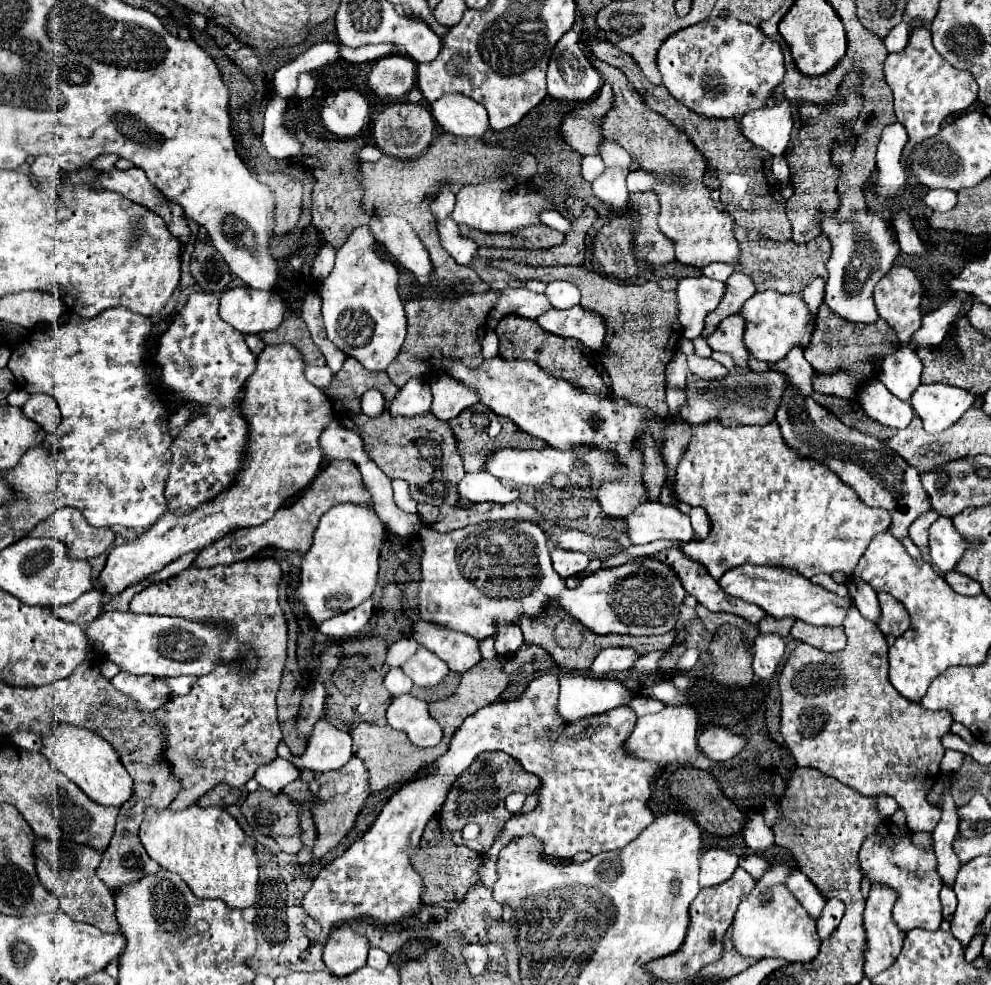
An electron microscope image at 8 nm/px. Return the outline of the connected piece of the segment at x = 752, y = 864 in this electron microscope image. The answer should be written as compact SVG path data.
M744 856L744 858L740 858L740 866L748 874L752 874L756 880L760 880L760 876L766 874L768 868L770 868L770 864L764 858L760 858L760 856Z

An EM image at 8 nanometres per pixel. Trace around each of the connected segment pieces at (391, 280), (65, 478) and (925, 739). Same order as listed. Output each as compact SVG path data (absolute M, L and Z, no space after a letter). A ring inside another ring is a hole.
M368 226L356 228L336 250L336 266L324 280L322 316L328 338L368 370L386 370L400 354L406 338L404 302L398 294L398 268L374 252L374 238Z
M116 306L116 308L108 308L106 312L102 312L96 318L80 318L76 314L70 314L66 320L56 320L54 324L34 330L30 334L30 338L22 340L10 356L8 368L12 370L14 378L16 378L16 386L18 388L26 388L28 392L46 392L50 396L54 396L58 400L58 406L62 410L62 422L58 426L58 430L54 432L58 438L58 448L56 448L56 466L58 466L58 506L74 506L78 508L84 518L92 524L92 526L104 526L104 528L112 528L112 526L126 526L126 528L150 528L164 512L166 512L166 498L164 498L164 482L168 478L168 460L170 460L170 444L172 444L172 436L168 434L168 410L166 406L160 402L160 398L156 396L154 388L148 382L148 366L144 366L144 342L148 338L152 330L152 322L146 316L134 314L128 308Z
M852 604L844 622L848 634L848 646L842 652L820 652L814 646L798 644L778 680L782 696L782 720L780 734L792 752L798 766L816 768L862 796L888 794L896 798L906 814L906 822L912 832L932 832L940 820L940 810L926 800L926 792L936 784L940 774L940 760L944 758L944 746L940 738L950 732L952 716L948 712L932 712L922 704L904 700L892 684L888 684L888 644L874 622L866 620Z

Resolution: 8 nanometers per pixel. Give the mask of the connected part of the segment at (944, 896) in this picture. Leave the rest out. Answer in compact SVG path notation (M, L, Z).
M944 886L940 890L940 902L942 902L942 916L950 918L956 910L956 894L954 894L952 886Z

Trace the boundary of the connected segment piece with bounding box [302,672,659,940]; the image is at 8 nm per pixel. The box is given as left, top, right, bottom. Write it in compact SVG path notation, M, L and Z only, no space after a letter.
M548 672L538 678L534 678L526 692L514 700L514 702L492 702L484 708L480 708L476 714L468 716L464 724L454 732L452 742L444 756L436 760L436 764L428 770L424 778L418 778L414 782L404 784L380 810L376 822L372 828L356 840L340 858L336 858L332 864L324 866L320 874L316 876L312 888L306 892L302 898L302 908L306 910L308 916L312 916L320 926L322 926L322 938L326 940L328 934L354 918L374 918L382 922L384 926L402 922L404 918L414 916L422 902L424 894L424 884L422 876L414 870L410 856L416 854L420 848L420 838L424 832L426 822L440 814L442 804L446 800L448 790L452 784L458 780L458 776L472 764L472 760L490 750L502 750L510 754L512 758L520 760L520 764L542 778L542 788L540 788L540 804L536 810L530 814L516 814L512 820L506 824L506 828L500 832L492 848L484 854L484 868L480 870L482 884L492 886L496 882L496 860L504 844L512 840L514 836L524 836L524 834L534 834L544 842L544 854L554 856L554 858L572 858L576 852L588 850L590 854L600 854L608 850L620 850L628 842L632 842L648 824L652 824L654 814L648 810L646 802L651 796L651 782L659 771L659 767L646 760L636 760L624 752L624 742L632 734L632 728L636 726L636 714L628 706L614 708L610 712L598 714L598 716L588 716L576 722L566 722L560 716L556 716L556 704L558 704L558 676Z

